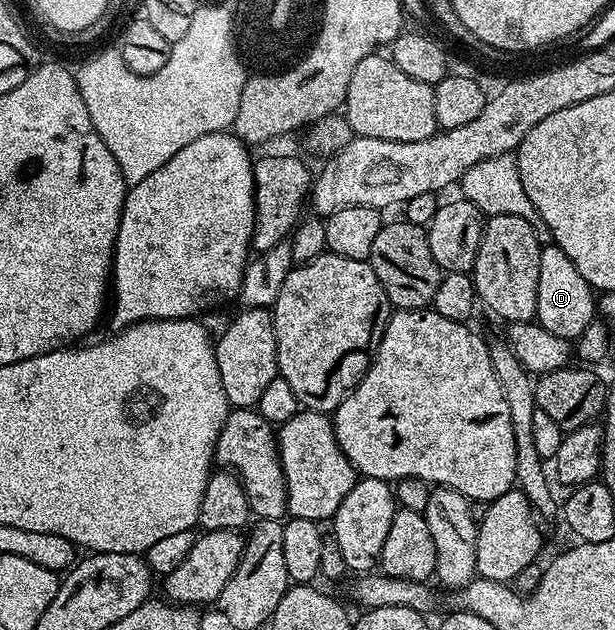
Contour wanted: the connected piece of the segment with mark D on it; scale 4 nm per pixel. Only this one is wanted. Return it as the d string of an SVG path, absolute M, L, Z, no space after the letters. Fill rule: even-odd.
M552 244L542 245L539 256L539 304L536 321L541 323L547 332L555 332L555 336L576 340L580 338L583 328L595 321L599 306L595 301L592 286L579 276L579 268L567 260L567 252Z

